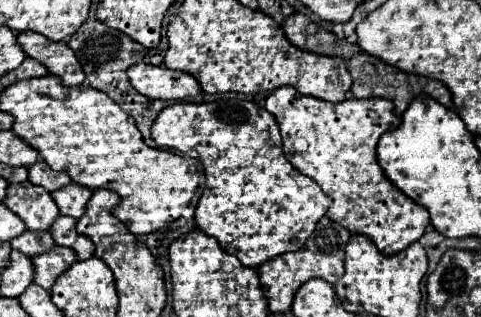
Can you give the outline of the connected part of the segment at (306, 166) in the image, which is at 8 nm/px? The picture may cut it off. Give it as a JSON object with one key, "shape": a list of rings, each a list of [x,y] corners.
{"shape":[[[280,87],[268,95],[266,111],[274,115],[280,127],[288,161],[332,197],[334,203],[326,213],[332,221],[356,235],[368,235],[384,255],[400,253],[424,235],[430,223],[428,211],[392,187],[376,161],[378,139],[402,121],[394,115],[392,101],[370,97],[328,103],[298,95],[294,87]]]}

